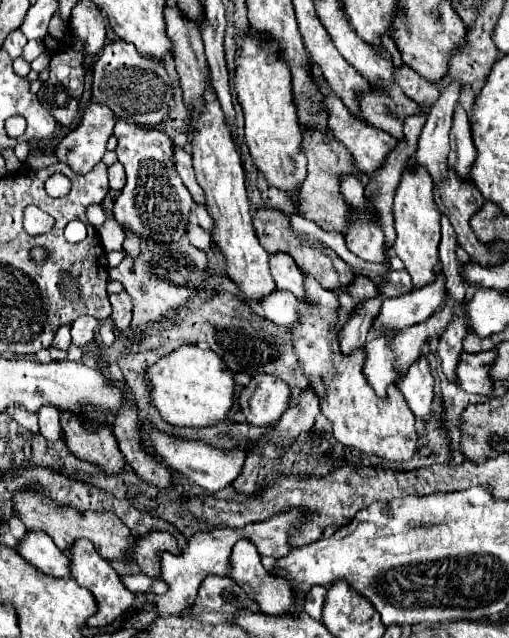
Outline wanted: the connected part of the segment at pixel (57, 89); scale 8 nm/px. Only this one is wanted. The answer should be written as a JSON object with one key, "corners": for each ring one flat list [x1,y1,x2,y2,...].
{"corners":[[72,48,54,54,50,78,38,90,38,100,62,124,70,126,78,114,78,100,84,90,84,54]]}

